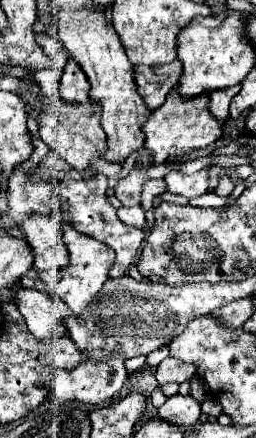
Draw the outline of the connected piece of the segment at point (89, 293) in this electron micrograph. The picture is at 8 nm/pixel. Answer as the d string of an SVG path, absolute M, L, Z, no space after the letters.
M61 223L59 227L65 233L65 243L69 247L69 255L71 255L71 265L65 271L57 271L57 273L41 273L39 279L43 281L43 285L47 287L47 293L55 299L63 299L69 309L81 317L83 311L87 309L87 305L95 299L95 295L99 293L99 289L103 287L103 283L107 281L107 271L109 265L113 263L113 251L105 249L105 245L101 245L99 241L93 241L91 237L85 237L81 233L77 233L69 223Z

